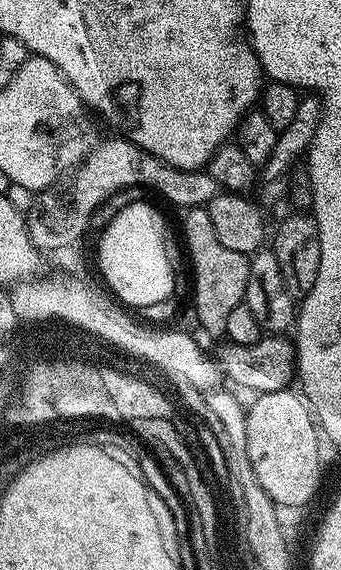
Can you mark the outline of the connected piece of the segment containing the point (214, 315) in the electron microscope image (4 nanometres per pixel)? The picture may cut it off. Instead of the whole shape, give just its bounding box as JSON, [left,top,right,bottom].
[185,207,249,338]

